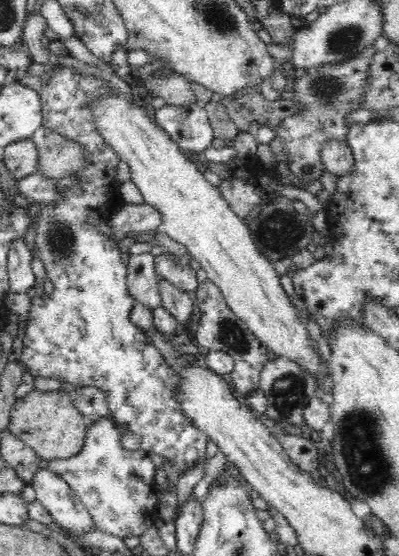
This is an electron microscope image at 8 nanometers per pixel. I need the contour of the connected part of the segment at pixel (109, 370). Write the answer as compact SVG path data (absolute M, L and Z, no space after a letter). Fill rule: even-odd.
M63 65L53 68L47 82L43 82L39 75L29 72L20 81L21 84L31 86L39 92L43 104L43 126L85 145L87 152L91 152L91 165L75 175L78 181L68 187L66 197L59 204L47 206L39 203L41 208L38 233L34 241L35 249L41 251L39 259L44 264L54 290L46 297L37 294L31 297L30 321L25 329L19 361L26 367L27 373L35 377L49 377L49 379L57 379L60 383L71 383L81 387L95 386L102 389L109 402L114 424L119 429L127 430L127 435L123 435L120 439L120 444L125 449L151 451L173 463L173 467L180 474L187 473L189 469L197 467L201 461L207 459L209 436L203 428L195 425L193 418L183 410L181 374L165 361L163 353L155 347L155 343L149 339L146 331L132 321L131 311L137 301L127 286L126 257L119 254L119 246L116 242L111 241L109 236L103 235L93 226L95 221L106 223L109 215L113 215L124 204L120 197L120 184L116 178L119 159L111 148L104 144L95 127L91 112L88 111L88 103L94 95L108 92L113 86L109 81L93 75L83 75L75 68Z

